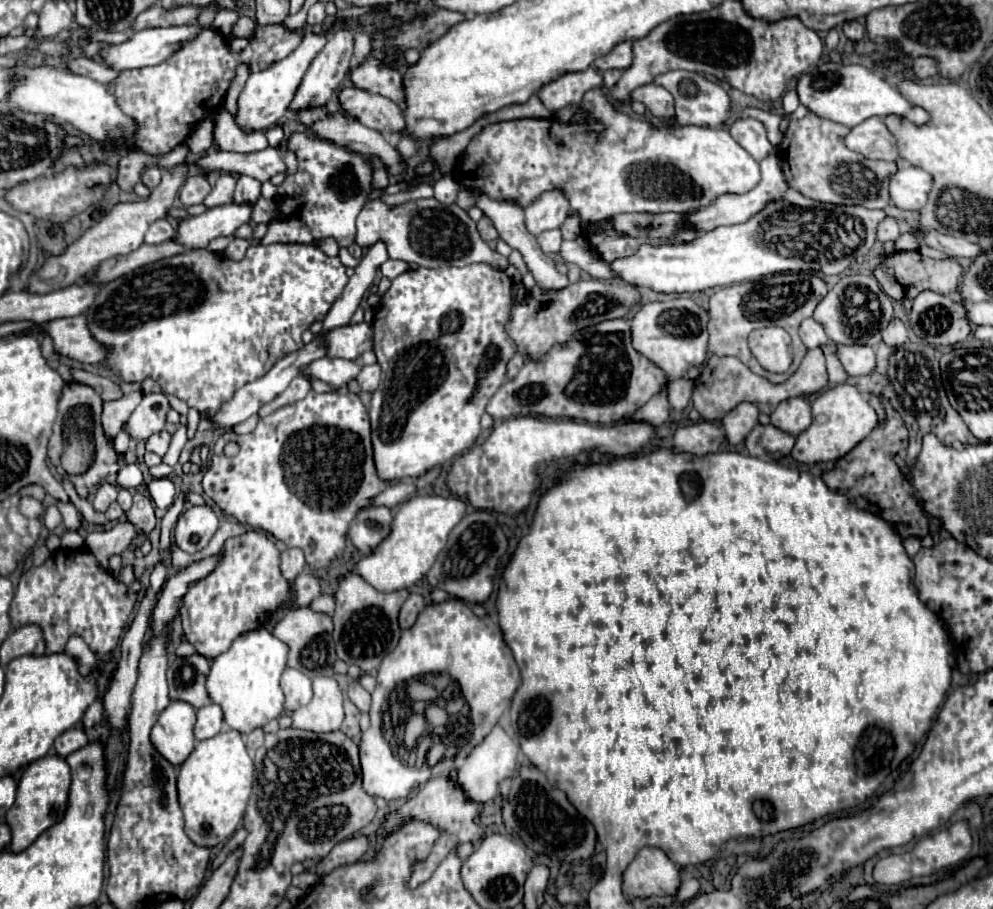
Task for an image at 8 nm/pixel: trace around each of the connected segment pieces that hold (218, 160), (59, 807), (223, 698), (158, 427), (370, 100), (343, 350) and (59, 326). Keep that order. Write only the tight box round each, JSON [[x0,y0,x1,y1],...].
[[199,148,287,182],[5,756,71,852],[207,628,289,734],[127,392,171,440],[337,88,407,136],[327,322,373,360],[41,314,111,364]]

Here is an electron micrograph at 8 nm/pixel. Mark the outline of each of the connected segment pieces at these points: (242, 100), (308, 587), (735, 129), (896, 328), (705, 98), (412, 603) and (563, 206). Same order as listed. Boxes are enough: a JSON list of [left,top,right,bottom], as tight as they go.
[[235,30,327,130],[295,574,321,608],[729,118,775,162],[883,320,909,346],[655,70,731,128],[399,594,425,628],[525,188,569,234]]

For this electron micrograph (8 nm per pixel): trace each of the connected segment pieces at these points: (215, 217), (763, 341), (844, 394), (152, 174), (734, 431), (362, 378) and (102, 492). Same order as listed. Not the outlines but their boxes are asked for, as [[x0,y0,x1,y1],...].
[[175,204,253,248],[749,326,791,372],[791,384,877,464],[141,166,161,188],[721,402,759,446],[357,364,381,392],[93,484,119,512]]

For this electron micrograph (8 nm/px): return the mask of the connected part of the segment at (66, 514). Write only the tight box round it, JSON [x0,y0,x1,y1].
[57,502,81,530]

